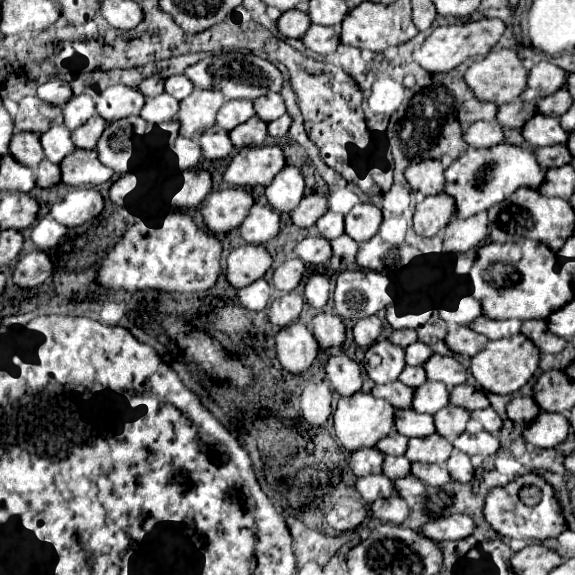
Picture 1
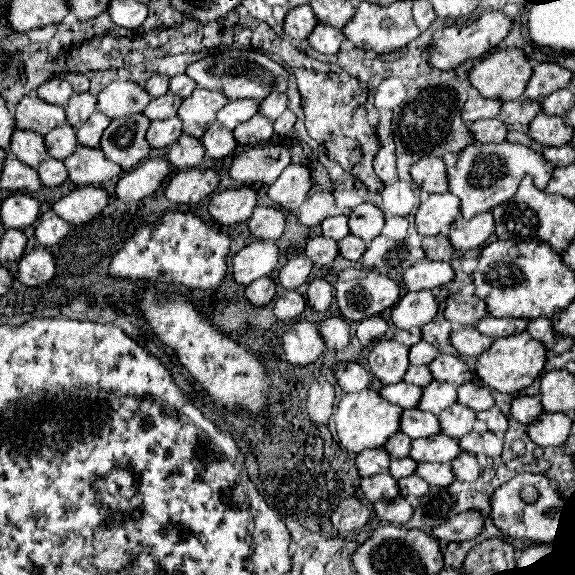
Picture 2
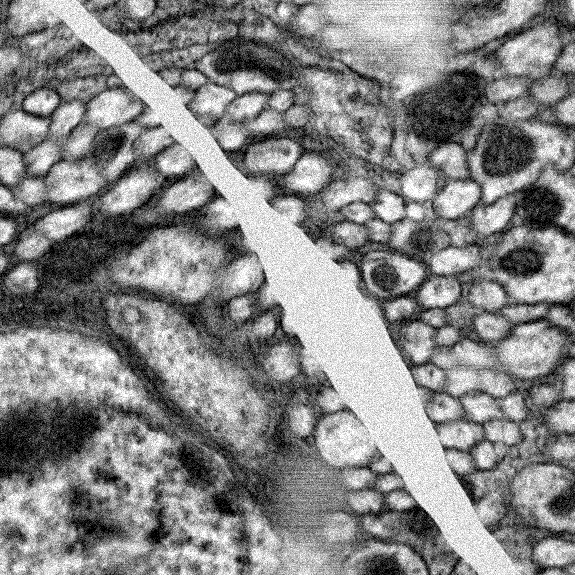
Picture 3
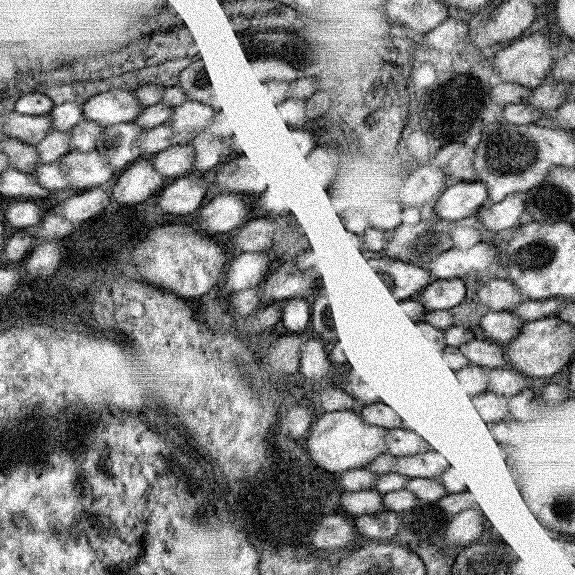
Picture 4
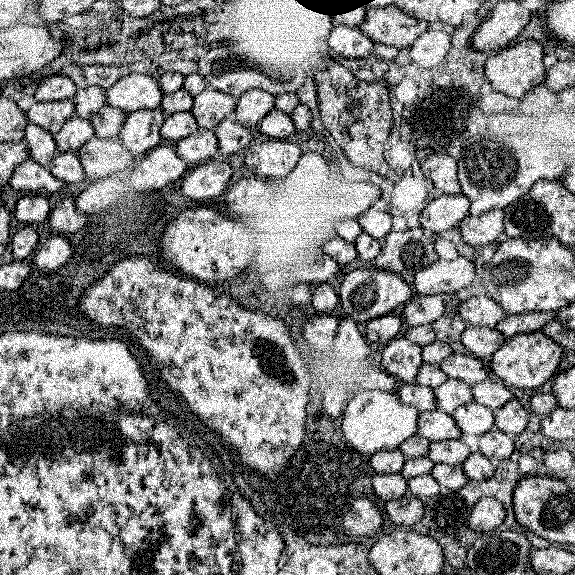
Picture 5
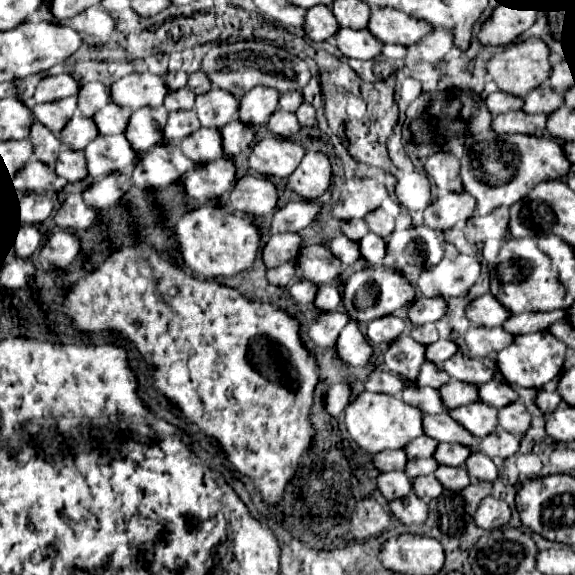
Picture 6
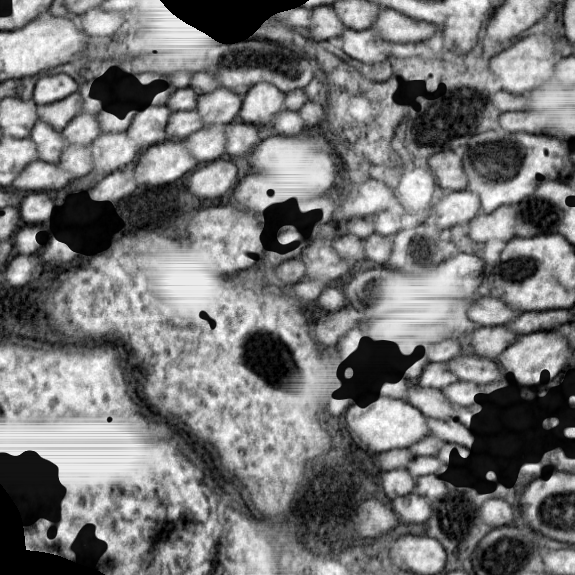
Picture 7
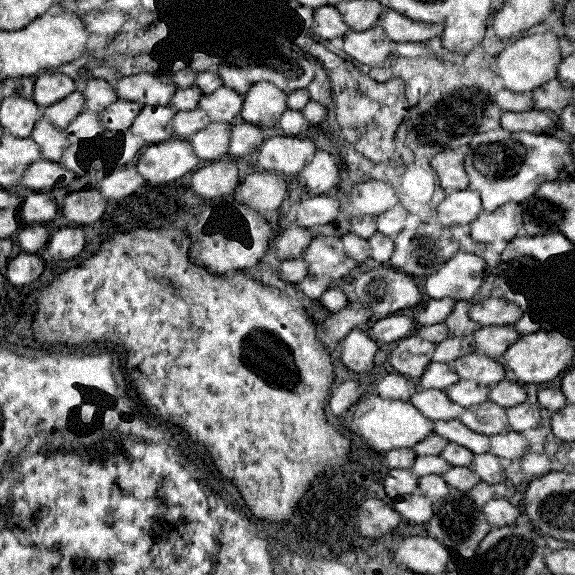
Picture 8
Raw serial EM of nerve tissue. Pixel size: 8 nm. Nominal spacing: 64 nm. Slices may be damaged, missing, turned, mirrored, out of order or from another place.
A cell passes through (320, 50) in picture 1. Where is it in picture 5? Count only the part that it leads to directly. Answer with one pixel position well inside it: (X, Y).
(348, 41)

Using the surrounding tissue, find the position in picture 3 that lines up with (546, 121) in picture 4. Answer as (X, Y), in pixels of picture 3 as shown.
(550, 114)

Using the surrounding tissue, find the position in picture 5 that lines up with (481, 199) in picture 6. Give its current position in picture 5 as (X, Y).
(481, 199)

